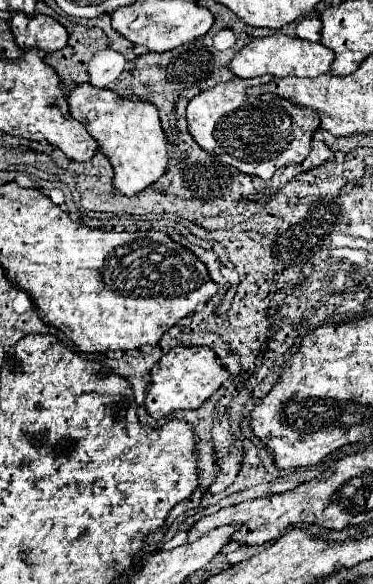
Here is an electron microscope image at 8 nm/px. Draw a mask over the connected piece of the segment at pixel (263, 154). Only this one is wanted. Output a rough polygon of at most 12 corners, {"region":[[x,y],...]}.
{"region":[[235,77],[187,105],[197,145],[245,175],[299,165],[315,111]]}

